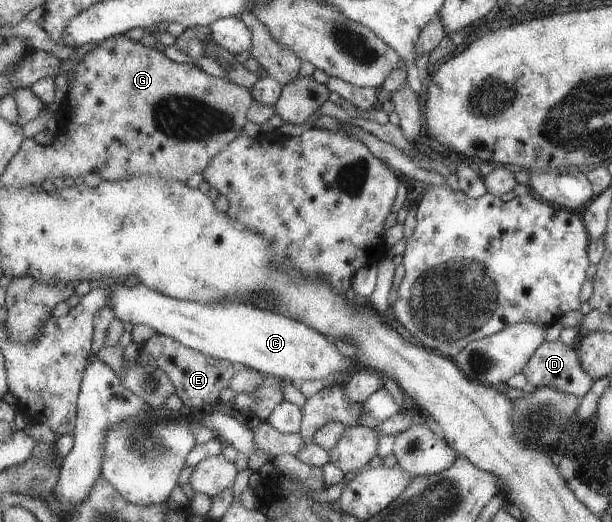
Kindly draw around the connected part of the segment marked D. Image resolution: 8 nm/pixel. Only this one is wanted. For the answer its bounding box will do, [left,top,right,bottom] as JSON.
[521,341,594,398]

